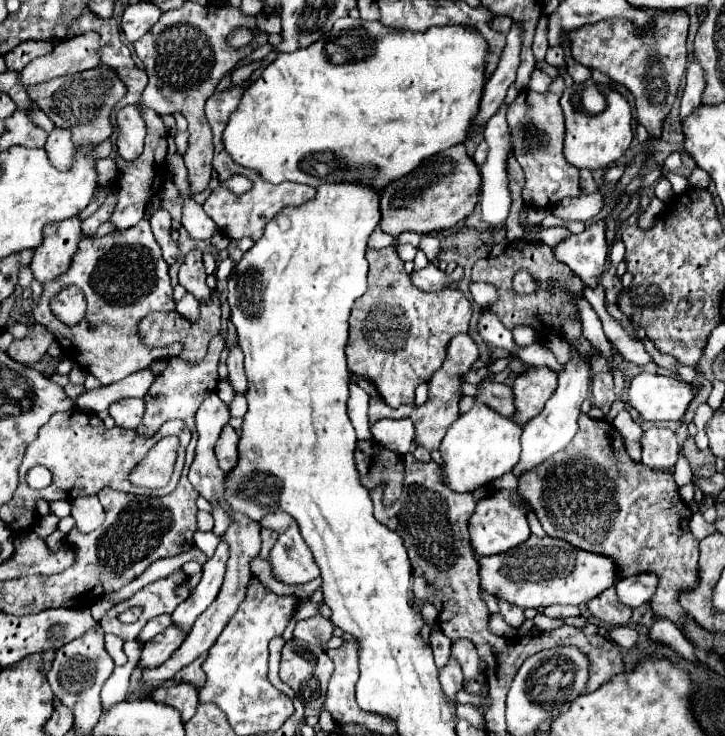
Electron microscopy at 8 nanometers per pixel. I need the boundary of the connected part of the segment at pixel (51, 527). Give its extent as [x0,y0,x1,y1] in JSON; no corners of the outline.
[35,515,59,539]

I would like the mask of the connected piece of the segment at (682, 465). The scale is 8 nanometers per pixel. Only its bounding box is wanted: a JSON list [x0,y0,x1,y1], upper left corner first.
[673,457,693,488]

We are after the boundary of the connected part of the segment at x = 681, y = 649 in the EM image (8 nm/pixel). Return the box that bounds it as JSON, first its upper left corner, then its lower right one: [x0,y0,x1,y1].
[651,619,695,659]

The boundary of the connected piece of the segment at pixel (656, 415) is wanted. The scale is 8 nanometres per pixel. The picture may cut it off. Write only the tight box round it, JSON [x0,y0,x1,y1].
[627,373,697,423]

